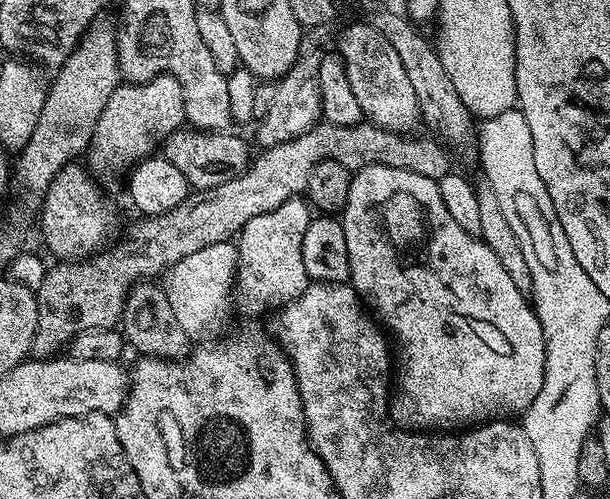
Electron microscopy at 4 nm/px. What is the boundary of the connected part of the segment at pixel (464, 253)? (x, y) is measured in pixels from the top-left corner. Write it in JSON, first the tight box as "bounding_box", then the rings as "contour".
{"bounding_box":[341,165,545,432],"contour":[[[387,165],[365,166],[353,174],[347,204],[341,211],[341,223],[344,228],[344,240],[347,242],[349,282],[357,291],[362,303],[372,311],[376,321],[387,331],[395,347],[396,365],[397,362],[401,365],[398,370],[396,367],[395,385],[392,387],[389,400],[389,417],[396,426],[414,432],[457,432],[466,424],[484,424],[524,415],[525,409],[535,400],[535,396],[539,396],[545,379],[543,328],[530,299],[523,292],[519,292],[519,288],[515,288],[511,276],[504,270],[503,264],[499,264],[499,256],[495,256],[495,252],[491,252],[491,248],[487,248],[487,244],[481,241],[477,234],[469,234],[463,228],[459,228],[459,224],[455,224],[451,212],[447,212],[447,204],[443,204],[438,179],[420,176],[407,169],[388,168]]]}

